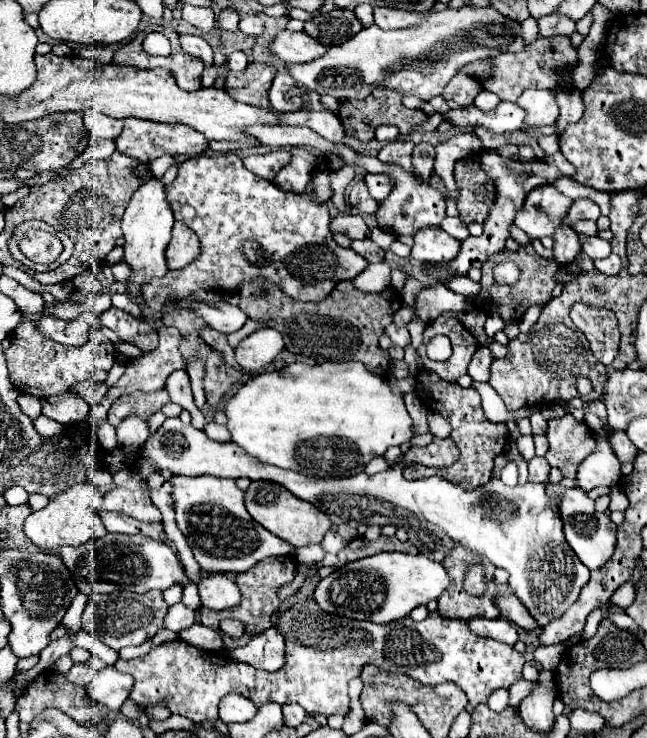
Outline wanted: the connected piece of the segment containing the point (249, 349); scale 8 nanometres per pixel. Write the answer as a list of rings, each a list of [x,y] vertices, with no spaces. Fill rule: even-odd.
[[[263,327],[245,337],[233,351],[237,363],[243,369],[259,373],[283,351],[283,337],[279,335],[279,331]]]

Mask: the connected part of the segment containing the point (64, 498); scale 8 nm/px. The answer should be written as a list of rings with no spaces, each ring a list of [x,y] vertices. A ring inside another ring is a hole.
[[[89,481],[77,483],[69,491],[55,495],[55,499],[51,499],[49,505],[43,507],[41,511],[31,513],[25,521],[25,535],[37,547],[47,549],[47,551],[57,551],[63,545],[71,545],[71,547],[85,545],[85,543],[99,539],[107,533],[101,519],[99,519],[101,503],[103,503],[103,495],[95,489],[93,483],[89,483]]]

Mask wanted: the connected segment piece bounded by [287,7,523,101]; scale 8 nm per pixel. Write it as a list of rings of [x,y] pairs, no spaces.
[[[461,7],[461,9],[441,9],[431,11],[423,17],[419,25],[407,27],[407,29],[395,29],[395,31],[383,31],[375,25],[361,29],[355,37],[341,45],[329,47],[327,55],[323,59],[315,59],[311,63],[303,65],[287,65],[289,75],[303,83],[307,89],[317,91],[319,95],[331,95],[335,99],[365,99],[373,93],[373,89],[395,89],[401,95],[415,95],[423,101],[429,101],[437,95],[441,95],[443,87],[449,83],[451,77],[459,73],[459,69],[467,63],[473,63],[477,59],[497,57],[499,53],[519,53],[523,51],[523,39],[521,39],[521,23],[515,23],[501,15],[493,7]]]

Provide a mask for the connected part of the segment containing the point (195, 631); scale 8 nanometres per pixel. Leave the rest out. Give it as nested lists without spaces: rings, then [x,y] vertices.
[[[195,623],[191,625],[189,629],[181,631],[179,637],[183,641],[187,641],[189,645],[197,647],[197,649],[203,649],[203,651],[219,651],[223,649],[223,641],[221,641],[221,635],[217,631],[211,631],[207,629],[205,625],[201,623]]]

